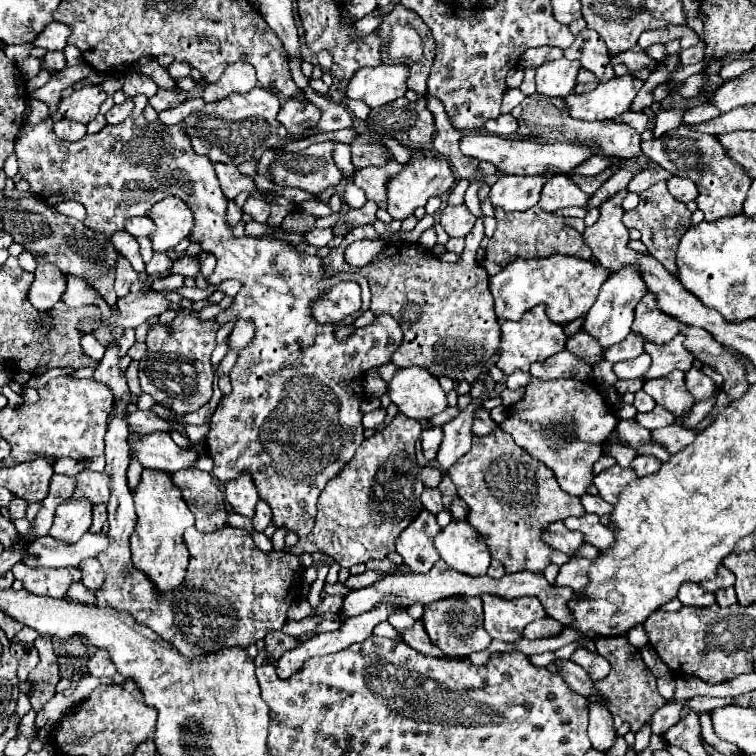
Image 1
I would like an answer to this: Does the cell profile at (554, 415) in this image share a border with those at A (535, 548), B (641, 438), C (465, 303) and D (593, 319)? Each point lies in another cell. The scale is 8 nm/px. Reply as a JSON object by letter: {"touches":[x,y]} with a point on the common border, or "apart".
{"A":{"touches":[538,460]},"B":{"touches":[615,426]},"C":"apart","D":"apart"}

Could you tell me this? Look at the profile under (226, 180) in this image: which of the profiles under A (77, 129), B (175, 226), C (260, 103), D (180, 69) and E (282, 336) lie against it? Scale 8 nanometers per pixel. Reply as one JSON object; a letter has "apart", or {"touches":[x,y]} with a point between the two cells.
{"A":"apart","B":"apart","C":{"touches":[225,163]},"D":"apart","E":{"touches":[219,182]}}

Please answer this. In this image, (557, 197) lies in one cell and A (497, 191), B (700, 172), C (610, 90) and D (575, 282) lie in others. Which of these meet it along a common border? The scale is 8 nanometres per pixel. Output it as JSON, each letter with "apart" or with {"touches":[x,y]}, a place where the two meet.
{"A":{"touches":[540,193]},"B":"apart","C":"apart","D":"apart"}

